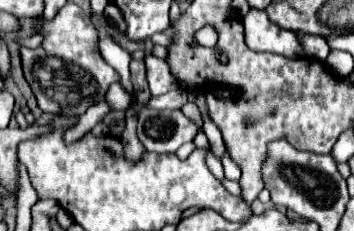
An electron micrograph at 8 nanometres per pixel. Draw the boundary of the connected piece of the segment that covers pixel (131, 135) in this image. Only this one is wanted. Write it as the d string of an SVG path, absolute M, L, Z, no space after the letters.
M130 113L126 121L126 129L122 133L122 145L124 145L124 157L128 161L140 161L144 155L142 143L136 137L136 117Z

